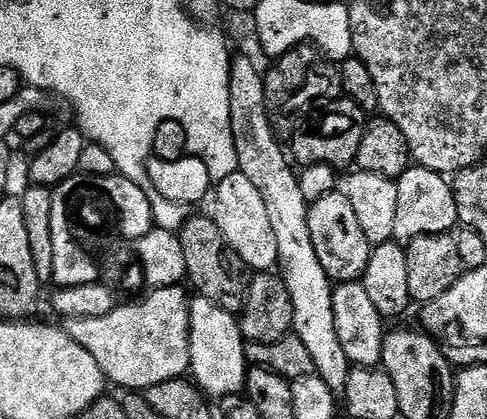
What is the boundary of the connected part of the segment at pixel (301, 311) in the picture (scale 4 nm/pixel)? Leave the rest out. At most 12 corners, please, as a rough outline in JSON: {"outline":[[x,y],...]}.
{"outline":[[231,60],[238,172],[276,234],[293,336],[335,395],[352,366],[336,335],[334,285],[308,231],[310,202],[270,126],[266,79]]}

